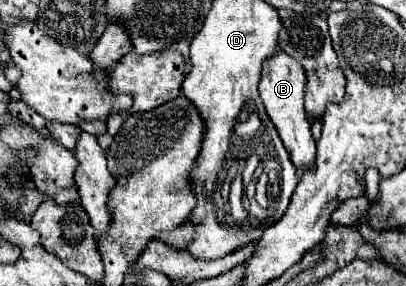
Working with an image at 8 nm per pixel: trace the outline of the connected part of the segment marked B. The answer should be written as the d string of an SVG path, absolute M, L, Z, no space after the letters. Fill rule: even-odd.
M276 52L270 58L266 58L260 80L260 98L292 162L296 164L296 168L302 170L314 164L314 152L316 152L316 142L310 134L310 122L304 112L304 90L306 90L306 72L292 56L288 56L286 52Z

